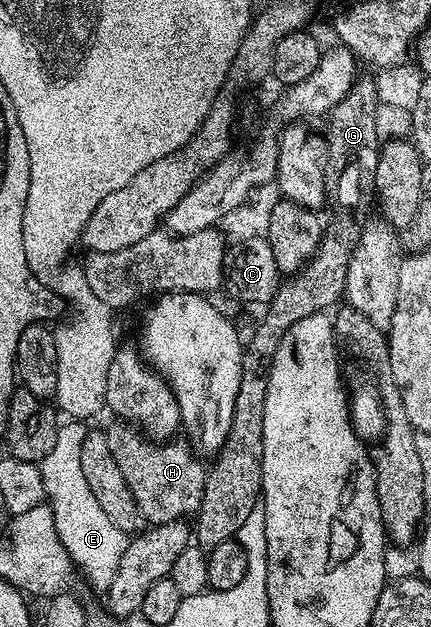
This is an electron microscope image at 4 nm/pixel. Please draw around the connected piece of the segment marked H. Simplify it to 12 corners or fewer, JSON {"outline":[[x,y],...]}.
{"outline":[[107,425],[149,525],[195,517],[206,464],[187,443]]}

